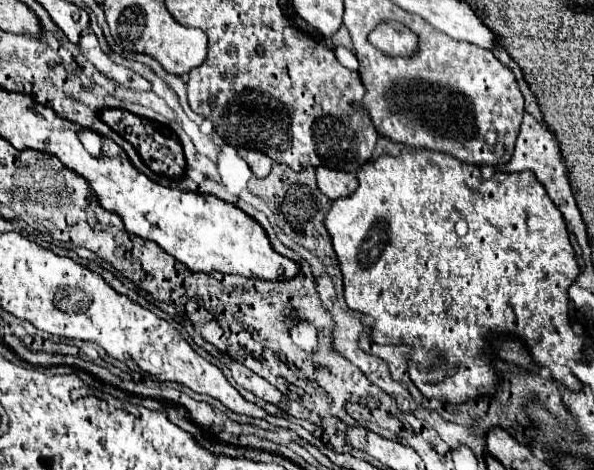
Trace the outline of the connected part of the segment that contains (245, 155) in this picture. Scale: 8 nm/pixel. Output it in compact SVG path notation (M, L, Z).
M240 147L238 149L238 155L250 165L250 169L254 171L254 175L258 177L266 177L270 173L270 167L272 167L272 159L266 157L262 151L254 151L254 149L246 149L246 147Z

